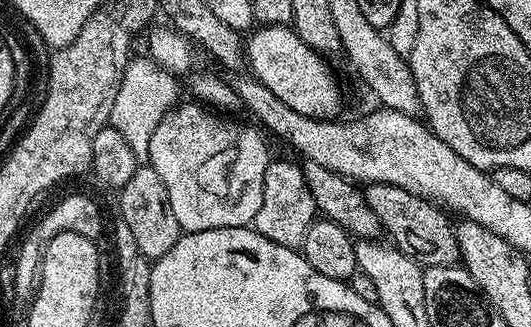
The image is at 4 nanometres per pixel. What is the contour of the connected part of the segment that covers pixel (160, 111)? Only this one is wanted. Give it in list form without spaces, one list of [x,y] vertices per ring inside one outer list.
[[[134,59],[126,66],[126,73],[120,83],[120,95],[116,95],[116,103],[112,103],[109,128],[120,131],[139,163],[149,162],[152,135],[156,127],[160,127],[160,119],[164,119],[164,115],[168,115],[168,111],[179,104],[178,81],[175,74],[161,69],[149,59]]]

